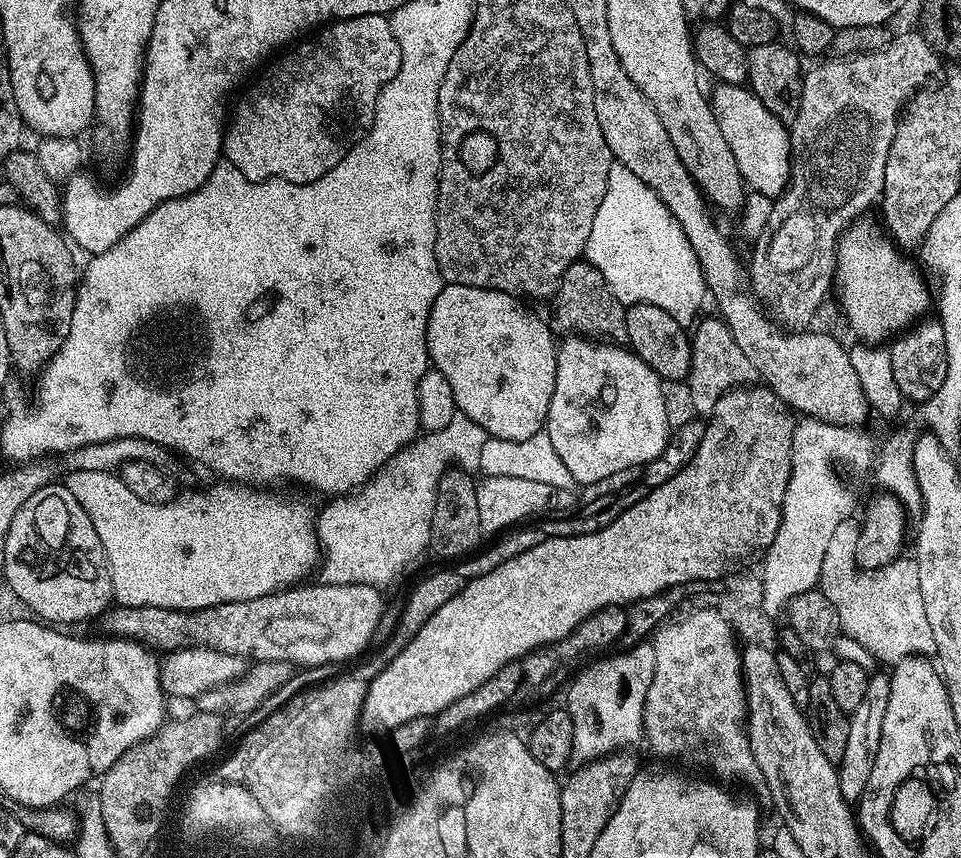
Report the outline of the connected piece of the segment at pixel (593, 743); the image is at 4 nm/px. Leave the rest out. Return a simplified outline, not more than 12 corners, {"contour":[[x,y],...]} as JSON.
{"contour":[[651,643],[567,685],[577,761],[644,740]]}

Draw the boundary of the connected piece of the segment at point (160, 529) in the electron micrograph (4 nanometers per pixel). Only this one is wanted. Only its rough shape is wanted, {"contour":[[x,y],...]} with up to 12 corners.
{"contour":[[216,482],[167,504],[66,487],[117,605],[199,612],[299,585],[314,508]]}

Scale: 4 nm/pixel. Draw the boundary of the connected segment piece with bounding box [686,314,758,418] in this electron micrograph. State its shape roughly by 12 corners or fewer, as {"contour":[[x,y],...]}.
{"contour":[[719,315],[690,332],[686,387],[700,418],[758,380]]}

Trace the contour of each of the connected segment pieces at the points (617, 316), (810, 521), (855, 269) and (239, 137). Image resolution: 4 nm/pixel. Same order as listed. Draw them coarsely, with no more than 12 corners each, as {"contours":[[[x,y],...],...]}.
{"contours":[[[571,264],[550,304],[561,337],[627,341],[625,305],[593,264]],[[859,427],[794,430],[782,522],[762,557],[766,614],[813,591],[852,513],[839,460],[873,463]],[[861,218],[836,245],[834,292],[868,342],[927,313],[917,265]],[[387,15],[321,27],[240,101],[223,155],[309,184],[374,122]]]}

